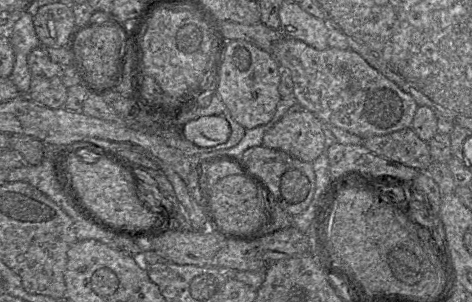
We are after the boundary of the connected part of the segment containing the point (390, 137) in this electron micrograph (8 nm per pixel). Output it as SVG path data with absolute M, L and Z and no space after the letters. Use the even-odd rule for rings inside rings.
M411 127L363 138L362 145L378 156L418 171L426 171L432 162L427 142L421 140Z

